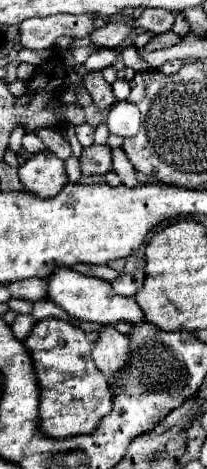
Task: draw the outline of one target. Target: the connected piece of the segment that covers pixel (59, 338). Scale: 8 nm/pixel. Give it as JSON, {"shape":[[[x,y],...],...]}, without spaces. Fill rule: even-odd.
{"shape":[[[44,318],[36,322],[30,336],[24,340],[32,352],[36,378],[40,382],[40,426],[52,438],[66,438],[76,434],[90,434],[98,422],[112,410],[112,392],[104,374],[94,366],[92,344],[96,332],[82,332],[70,322],[58,318]]]}

